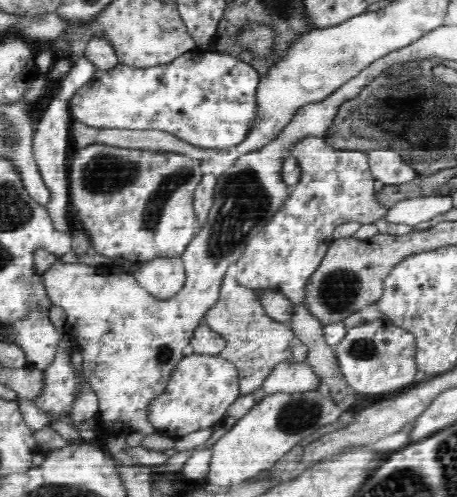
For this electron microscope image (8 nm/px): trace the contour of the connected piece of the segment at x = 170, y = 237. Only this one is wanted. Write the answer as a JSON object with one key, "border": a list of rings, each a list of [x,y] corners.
{"border":[[[92,144],[77,151],[68,171],[70,213],[75,227],[88,234],[96,253],[128,259],[133,264],[163,256],[182,257],[197,233],[194,193],[201,183],[201,160],[179,152],[155,152]]]}

